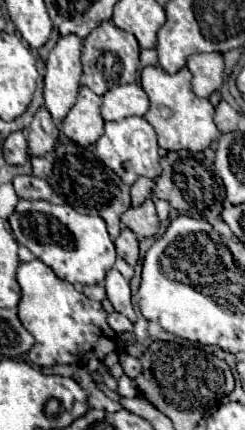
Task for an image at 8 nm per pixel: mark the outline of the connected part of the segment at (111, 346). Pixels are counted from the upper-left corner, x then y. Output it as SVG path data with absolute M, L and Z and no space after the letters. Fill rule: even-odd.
M37 258L19 266L17 282L21 286L19 320L35 338L35 346L29 350L29 360L39 368L85 362L87 352L95 352L95 356L103 360L107 354L115 352L123 340L133 338L131 334L115 334L105 322L97 322L107 318L103 306L99 302L89 300L83 292L75 290L73 284L59 280L55 272ZM103 324L105 332L101 328Z

